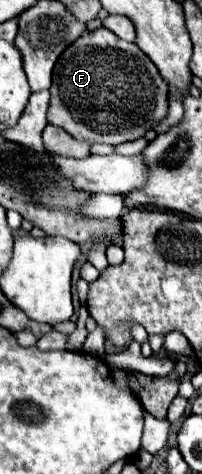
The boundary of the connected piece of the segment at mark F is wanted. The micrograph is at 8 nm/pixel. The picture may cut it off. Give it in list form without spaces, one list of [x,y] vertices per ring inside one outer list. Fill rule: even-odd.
[[[98,27],[96,31],[84,31],[72,45],[64,49],[54,65],[48,123],[62,127],[66,133],[88,143],[120,145],[144,137],[168,111],[168,85],[160,77],[154,63],[138,49],[136,43],[122,41],[112,31]]]

